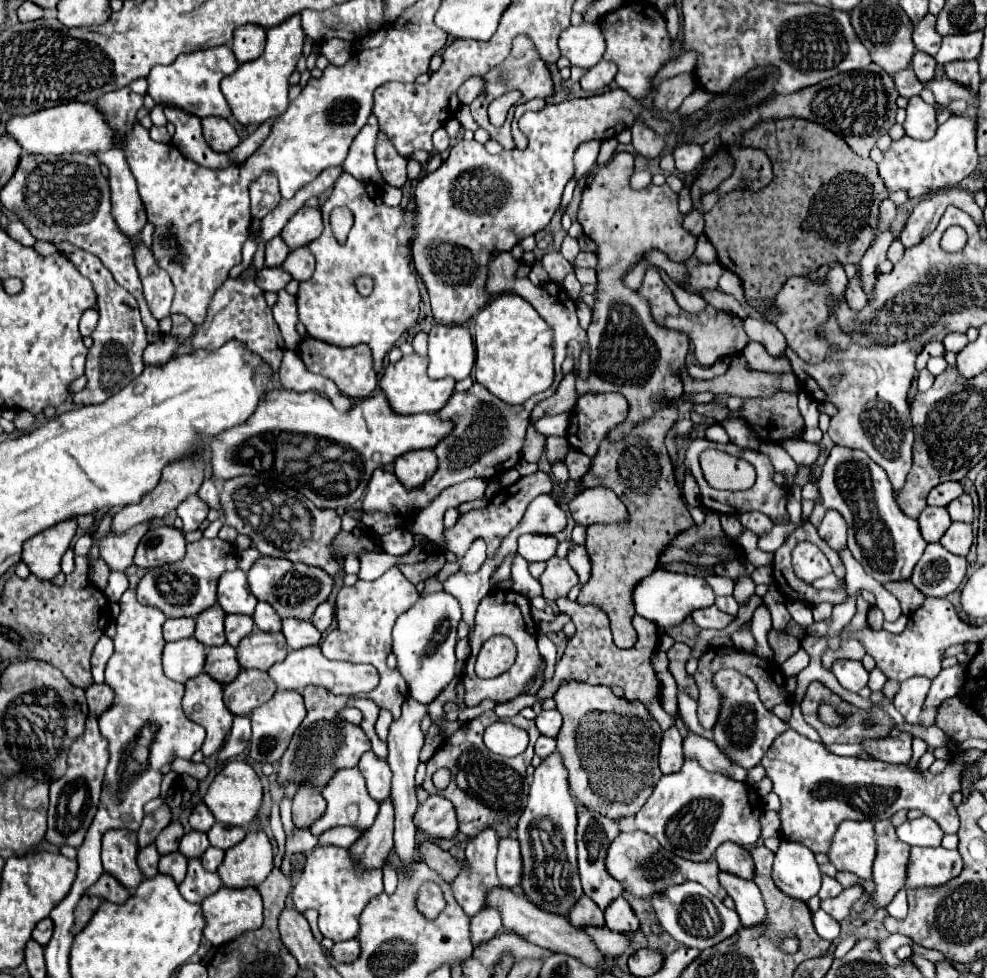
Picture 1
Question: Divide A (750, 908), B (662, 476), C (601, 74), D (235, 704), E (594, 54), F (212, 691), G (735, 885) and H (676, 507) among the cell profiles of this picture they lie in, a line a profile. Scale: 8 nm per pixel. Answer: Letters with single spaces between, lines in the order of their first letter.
A G
B H
C
D
E
F

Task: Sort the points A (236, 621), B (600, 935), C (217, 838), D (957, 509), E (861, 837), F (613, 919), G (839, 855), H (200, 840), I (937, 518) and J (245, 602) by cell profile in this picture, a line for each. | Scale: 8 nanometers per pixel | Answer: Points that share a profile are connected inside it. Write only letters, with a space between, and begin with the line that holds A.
A
B
C
D
E G
F
H
I
J

